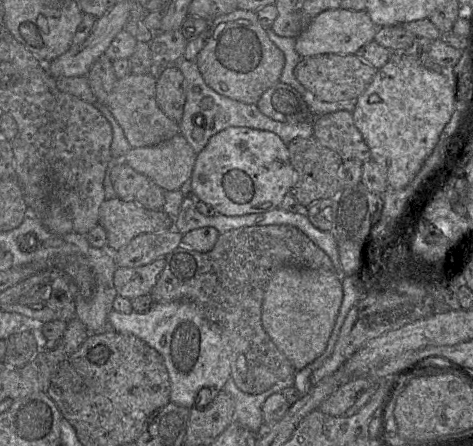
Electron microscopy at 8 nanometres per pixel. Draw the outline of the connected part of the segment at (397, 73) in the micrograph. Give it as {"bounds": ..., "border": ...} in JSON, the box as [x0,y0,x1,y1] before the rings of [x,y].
{"bounds":[353,52,455,189],"border":[[[395,52],[380,69],[368,87],[356,99],[353,120],[371,153],[381,168],[389,189],[406,187],[420,171],[426,158],[436,146],[440,134],[455,109],[455,90],[451,86],[450,72],[435,72],[403,52]]]}

